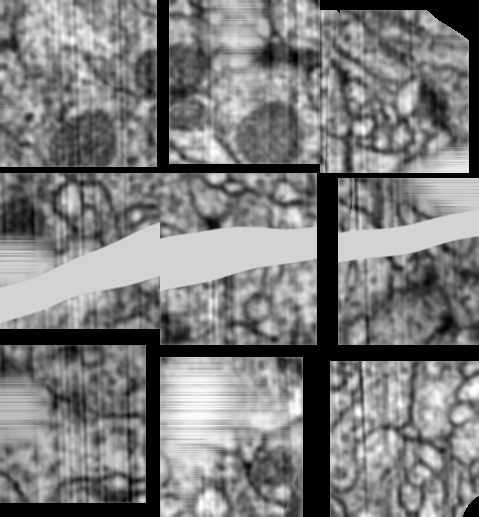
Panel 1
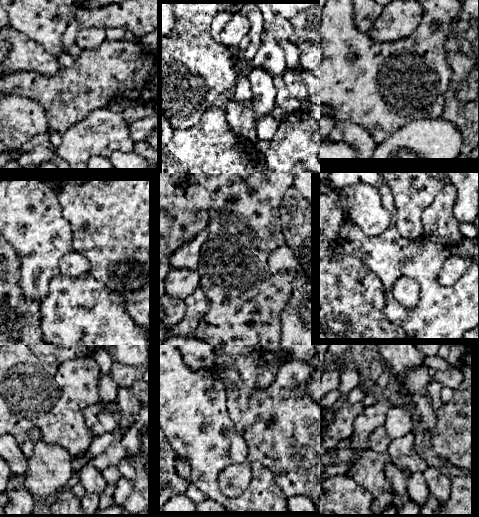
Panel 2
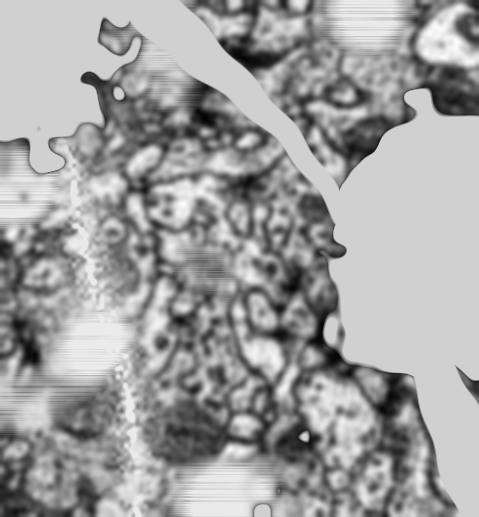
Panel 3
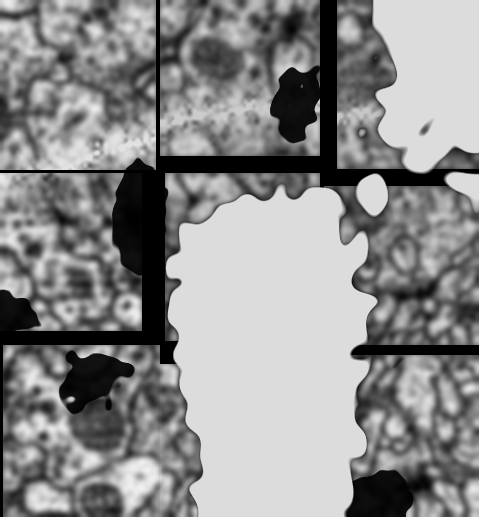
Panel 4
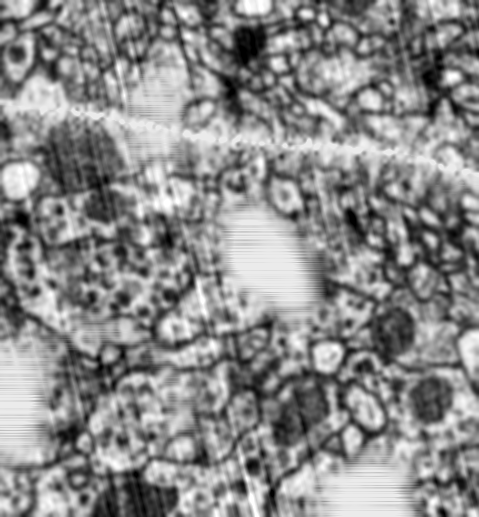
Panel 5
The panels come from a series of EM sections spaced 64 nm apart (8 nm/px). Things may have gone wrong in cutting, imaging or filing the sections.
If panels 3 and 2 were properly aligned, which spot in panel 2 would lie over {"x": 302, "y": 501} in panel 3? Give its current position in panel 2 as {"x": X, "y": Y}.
{"x": 105, "y": 232}

